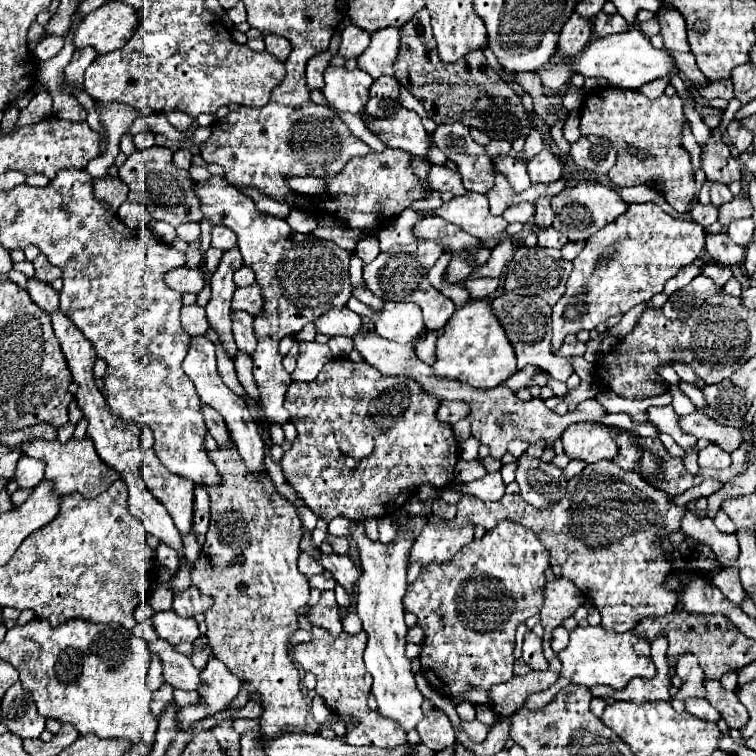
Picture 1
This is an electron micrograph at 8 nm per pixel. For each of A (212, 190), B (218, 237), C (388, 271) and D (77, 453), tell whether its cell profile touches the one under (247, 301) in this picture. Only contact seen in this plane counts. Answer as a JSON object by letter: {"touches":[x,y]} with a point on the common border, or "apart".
{"A":{"touches":[262,297]},"B":"apart","C":"apart","D":"apart"}

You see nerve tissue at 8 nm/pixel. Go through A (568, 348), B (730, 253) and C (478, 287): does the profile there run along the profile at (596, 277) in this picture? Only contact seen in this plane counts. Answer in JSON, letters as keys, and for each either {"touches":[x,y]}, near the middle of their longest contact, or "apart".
{"A":{"touches":[562,340]},"B":{"touches":[705,243]},"C":"apart"}

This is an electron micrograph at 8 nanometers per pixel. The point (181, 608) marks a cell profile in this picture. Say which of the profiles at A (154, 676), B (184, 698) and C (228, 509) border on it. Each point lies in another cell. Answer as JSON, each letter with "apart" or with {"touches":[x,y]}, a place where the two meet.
{"A":"apart","B":"apart","C":{"touches":[205,594]}}

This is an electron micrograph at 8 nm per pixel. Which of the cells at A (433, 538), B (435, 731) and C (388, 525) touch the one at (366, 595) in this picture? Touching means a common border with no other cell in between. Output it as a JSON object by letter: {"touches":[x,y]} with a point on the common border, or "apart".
{"A":{"touches":[409,549]},"B":{"touches":[422,713]},"C":{"touches":[388,542]}}

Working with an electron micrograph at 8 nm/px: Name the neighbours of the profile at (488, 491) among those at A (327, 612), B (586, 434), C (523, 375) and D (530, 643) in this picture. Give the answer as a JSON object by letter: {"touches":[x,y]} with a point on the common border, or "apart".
{"A":"apart","B":"apart","C":"apart","D":"apart"}

